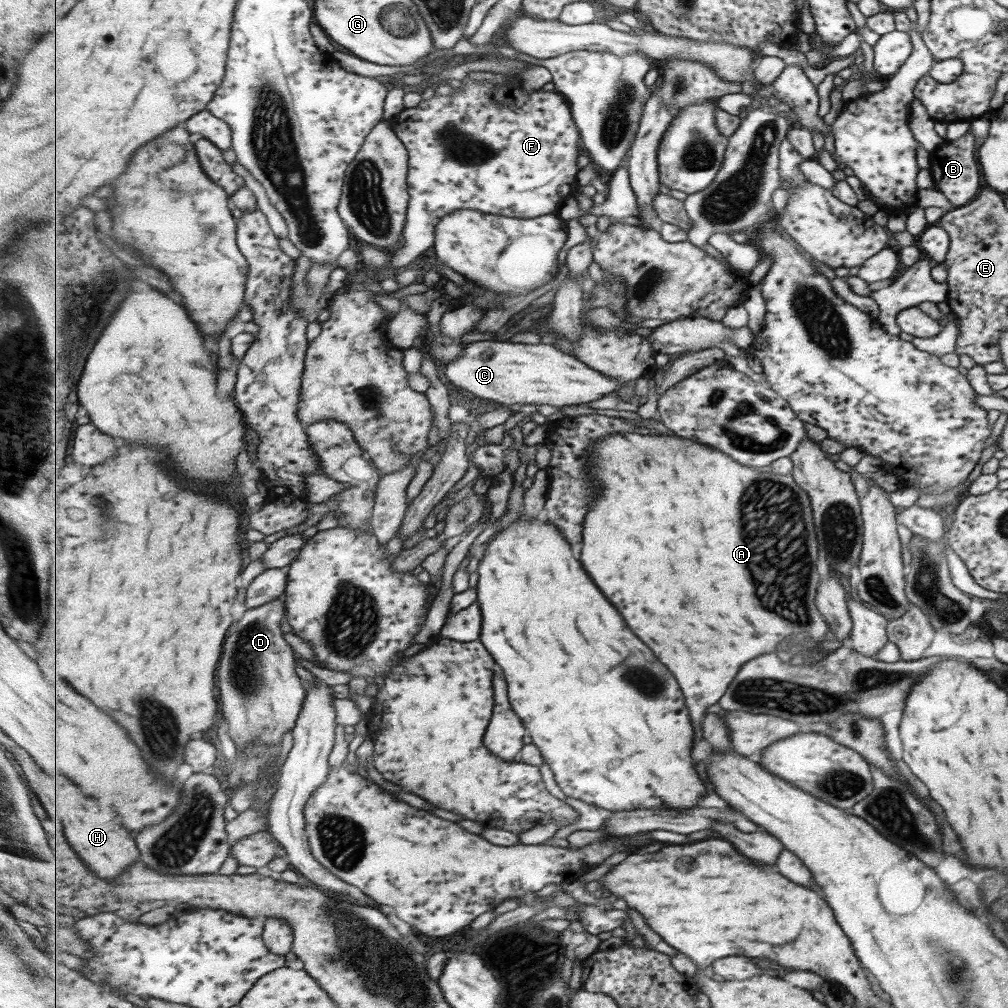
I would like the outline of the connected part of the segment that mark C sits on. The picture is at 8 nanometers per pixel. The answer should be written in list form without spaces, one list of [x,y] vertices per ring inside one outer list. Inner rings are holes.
[[[481,340],[481,342],[465,343],[465,354],[459,360],[453,360],[451,364],[445,367],[444,375],[455,387],[461,387],[462,392],[502,405],[529,405],[529,404],[549,404],[557,407],[567,405],[586,405],[587,402],[593,402],[614,394],[618,400],[617,391],[622,382],[616,378],[611,378],[587,363],[582,362],[575,355],[567,354],[559,350],[557,346],[551,344],[515,344],[515,342],[498,342],[492,340]]]

